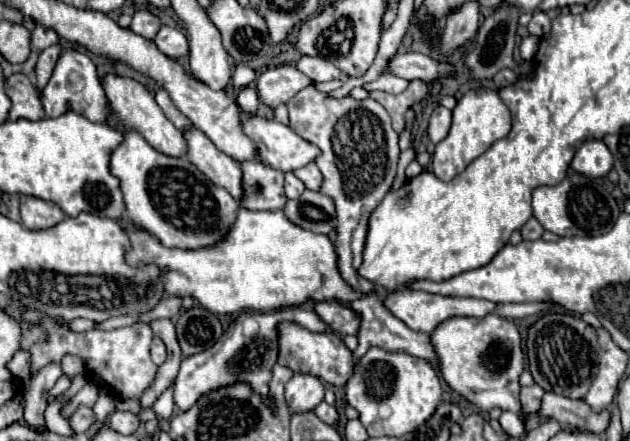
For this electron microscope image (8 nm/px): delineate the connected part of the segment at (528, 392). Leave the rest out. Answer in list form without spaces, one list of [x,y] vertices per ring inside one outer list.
[[[538,385],[522,387],[522,391],[520,391],[520,401],[522,401],[522,405],[524,405],[526,411],[538,411],[538,409],[540,409],[542,395],[544,395],[544,389],[538,387]]]

